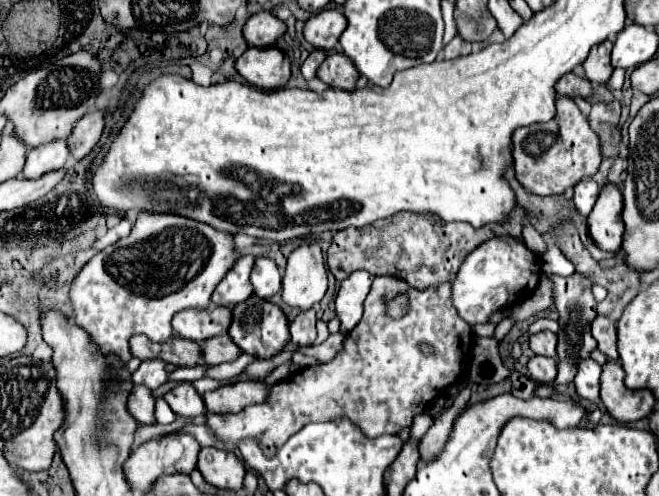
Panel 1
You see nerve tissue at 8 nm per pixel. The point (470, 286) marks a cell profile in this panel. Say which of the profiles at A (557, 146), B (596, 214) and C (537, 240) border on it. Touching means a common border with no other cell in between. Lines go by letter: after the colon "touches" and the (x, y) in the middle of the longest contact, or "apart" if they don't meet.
A: apart
B: apart
C: touches (530, 248)

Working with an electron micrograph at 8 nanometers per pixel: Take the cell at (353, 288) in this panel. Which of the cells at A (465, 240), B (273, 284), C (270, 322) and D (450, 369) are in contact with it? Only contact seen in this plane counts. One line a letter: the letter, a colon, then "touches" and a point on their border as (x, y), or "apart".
A: touches (358, 270)
B: apart
C: apart
D: touches (363, 307)

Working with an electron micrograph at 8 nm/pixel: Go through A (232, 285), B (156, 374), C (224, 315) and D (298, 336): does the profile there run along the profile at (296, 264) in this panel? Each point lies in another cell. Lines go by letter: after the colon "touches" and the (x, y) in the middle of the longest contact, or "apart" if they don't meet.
A: apart
B: apart
C: apart
D: touches (308, 309)

